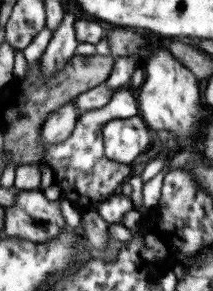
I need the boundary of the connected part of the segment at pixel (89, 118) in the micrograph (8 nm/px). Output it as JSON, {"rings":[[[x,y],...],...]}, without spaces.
{"rings":[[[128,86],[118,88],[104,107],[84,112],[66,140],[48,147],[42,163],[52,170],[53,184],[60,188],[62,199],[72,203],[76,210],[95,210],[98,202],[116,193],[130,176],[130,165],[116,163],[103,155],[101,130],[112,119],[125,119],[137,115],[138,107],[133,89]]]}

